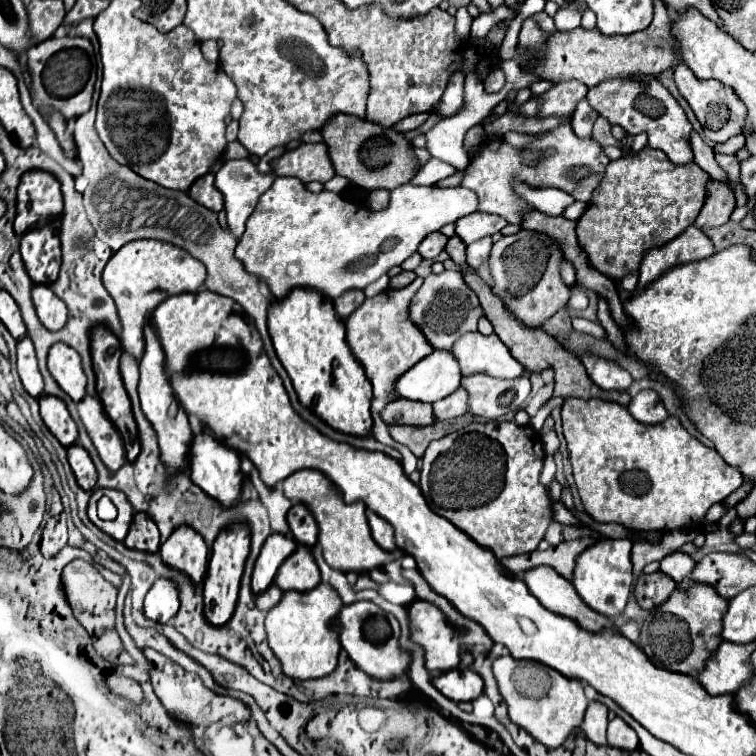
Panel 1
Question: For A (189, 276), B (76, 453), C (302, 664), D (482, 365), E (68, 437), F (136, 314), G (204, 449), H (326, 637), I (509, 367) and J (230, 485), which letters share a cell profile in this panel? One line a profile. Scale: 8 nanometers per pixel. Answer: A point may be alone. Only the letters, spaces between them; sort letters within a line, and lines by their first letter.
A F
B
C H
D I
E
G J

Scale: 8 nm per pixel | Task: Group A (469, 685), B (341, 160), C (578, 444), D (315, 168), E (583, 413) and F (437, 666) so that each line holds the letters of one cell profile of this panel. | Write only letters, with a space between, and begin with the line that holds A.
A
B
C E
D
F

